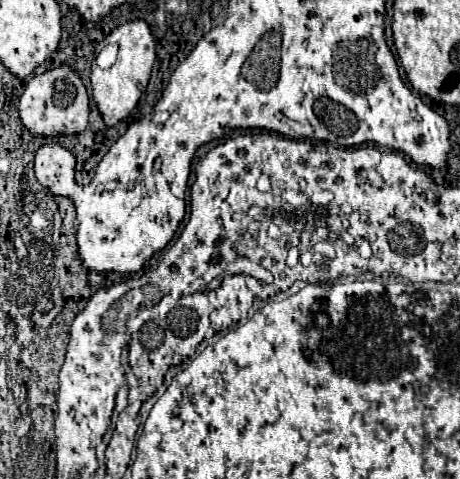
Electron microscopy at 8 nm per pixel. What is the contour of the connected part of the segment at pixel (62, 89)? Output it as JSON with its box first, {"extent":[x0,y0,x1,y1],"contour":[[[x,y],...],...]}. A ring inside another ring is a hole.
{"extent":[19,65,89,137],"contour":[[[61,65],[31,77],[23,95],[19,97],[19,117],[23,127],[37,137],[79,135],[89,123],[89,95],[79,75],[67,65]]]}

